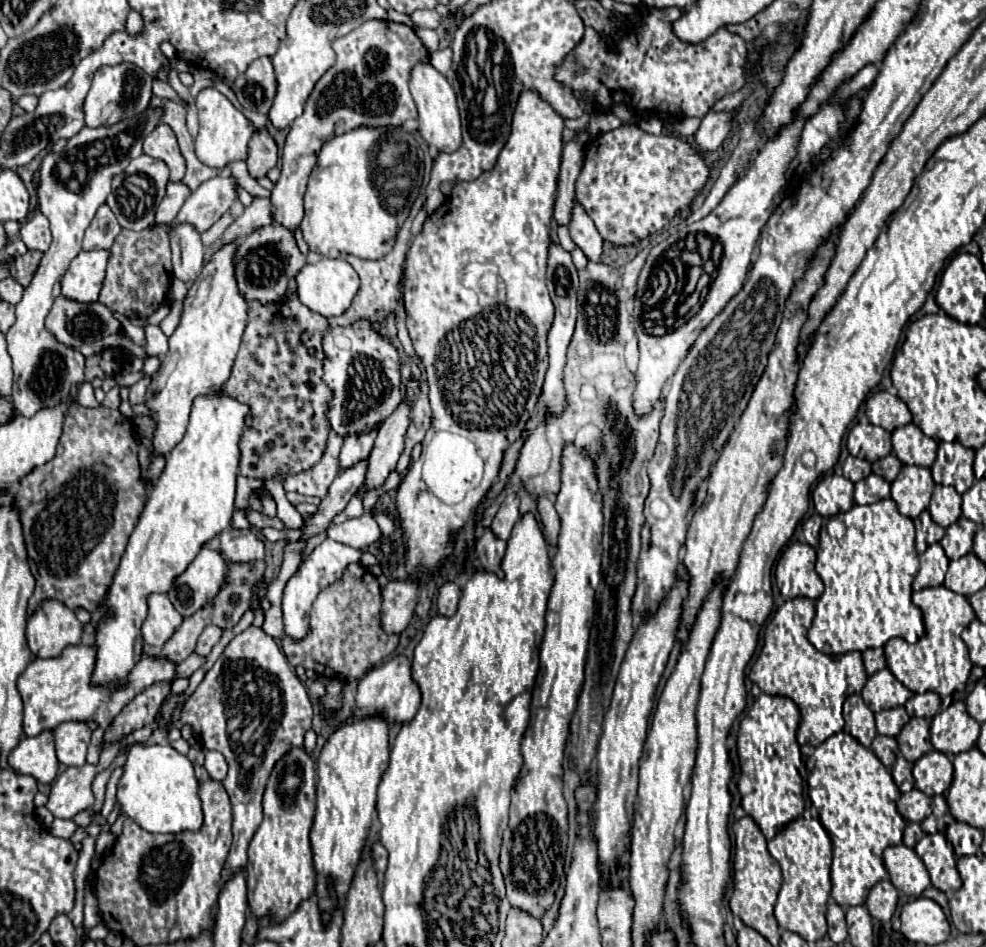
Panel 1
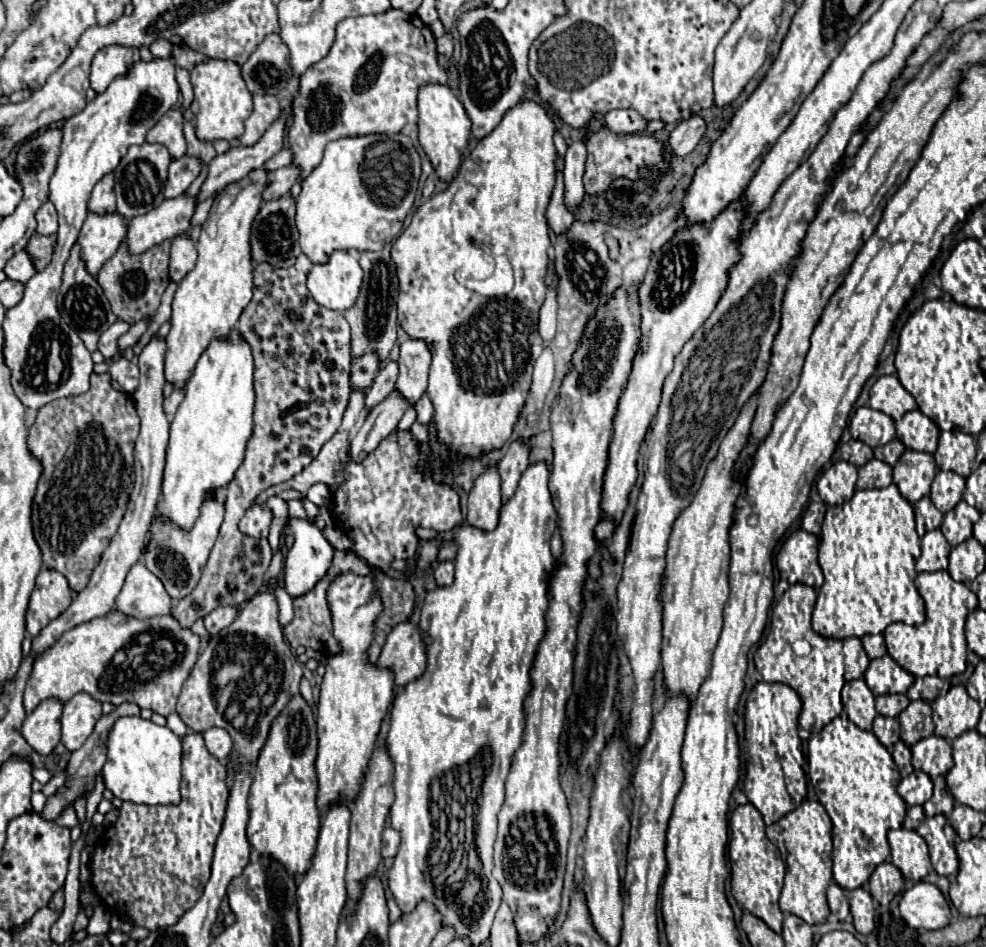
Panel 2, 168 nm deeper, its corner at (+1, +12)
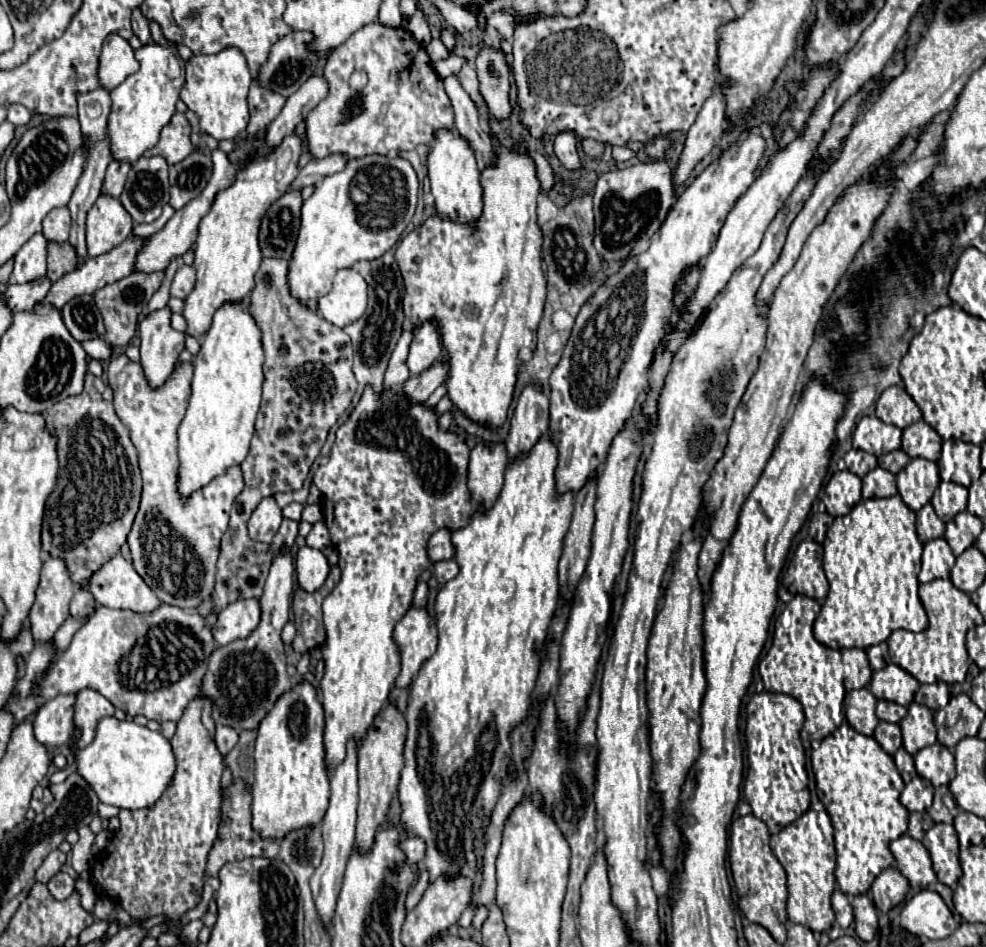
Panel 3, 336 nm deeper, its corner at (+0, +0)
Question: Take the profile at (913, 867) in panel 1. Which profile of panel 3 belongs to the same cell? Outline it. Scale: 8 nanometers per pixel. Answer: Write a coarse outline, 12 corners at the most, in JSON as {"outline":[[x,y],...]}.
{"outline":[[902,834],[890,844],[896,870],[912,888],[936,882],[922,842]]}

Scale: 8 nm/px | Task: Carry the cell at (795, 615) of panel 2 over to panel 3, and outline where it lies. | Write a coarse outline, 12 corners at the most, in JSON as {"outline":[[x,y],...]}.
{"outline":[[794,596],[774,622],[758,670],[794,696],[802,740],[844,720],[847,692],[872,668],[863,649],[822,646],[820,604]]}

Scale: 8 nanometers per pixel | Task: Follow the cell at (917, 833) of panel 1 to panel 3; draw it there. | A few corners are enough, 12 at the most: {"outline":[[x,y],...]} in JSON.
{"outline":[[926,812],[910,814],[908,834],[922,840],[932,820]]}

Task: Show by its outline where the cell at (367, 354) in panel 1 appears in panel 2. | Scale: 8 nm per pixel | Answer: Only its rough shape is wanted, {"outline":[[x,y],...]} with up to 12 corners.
{"outline":[[375,354],[355,358],[351,364],[351,384],[367,392],[375,372],[383,364]]}

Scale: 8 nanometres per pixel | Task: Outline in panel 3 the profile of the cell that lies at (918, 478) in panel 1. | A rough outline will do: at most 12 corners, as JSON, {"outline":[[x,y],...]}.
{"outline":[[912,458],[896,476],[904,504],[918,512],[940,484],[938,466]]}

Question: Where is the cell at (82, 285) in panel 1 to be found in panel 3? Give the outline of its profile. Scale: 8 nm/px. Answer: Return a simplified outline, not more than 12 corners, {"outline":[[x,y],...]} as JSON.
{"outline":[[100,196],[86,220],[88,256],[102,256],[132,232],[118,198]]}

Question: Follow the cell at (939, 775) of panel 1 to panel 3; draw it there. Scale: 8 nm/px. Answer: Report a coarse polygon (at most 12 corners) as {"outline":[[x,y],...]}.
{"outline":[[940,742],[914,756],[934,788],[956,776],[954,756]]}

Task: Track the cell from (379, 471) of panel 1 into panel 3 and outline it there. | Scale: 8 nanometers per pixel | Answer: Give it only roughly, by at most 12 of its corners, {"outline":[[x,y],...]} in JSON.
{"outline":[[434,322],[420,326],[410,354],[412,376],[430,368],[444,348]]}

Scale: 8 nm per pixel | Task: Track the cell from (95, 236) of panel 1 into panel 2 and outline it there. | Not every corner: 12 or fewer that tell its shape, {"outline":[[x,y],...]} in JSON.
{"outline":[[113,172],[89,198],[91,212],[115,212]]}

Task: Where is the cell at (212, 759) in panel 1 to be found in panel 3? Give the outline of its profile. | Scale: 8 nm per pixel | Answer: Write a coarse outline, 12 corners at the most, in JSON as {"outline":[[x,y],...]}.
{"outline":[[216,728],[216,748],[226,756],[238,742],[238,732]]}

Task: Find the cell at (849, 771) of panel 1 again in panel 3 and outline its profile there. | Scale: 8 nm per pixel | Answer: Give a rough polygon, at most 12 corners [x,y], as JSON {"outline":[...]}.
{"outline":[[840,724],[812,752],[836,882],[866,894],[908,830],[892,756]]}

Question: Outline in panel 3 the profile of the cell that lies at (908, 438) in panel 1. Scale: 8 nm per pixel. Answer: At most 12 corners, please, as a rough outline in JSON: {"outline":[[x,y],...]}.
{"outline":[[924,420],[902,430],[910,458],[938,460],[942,438]]}

